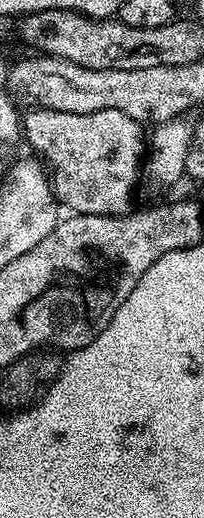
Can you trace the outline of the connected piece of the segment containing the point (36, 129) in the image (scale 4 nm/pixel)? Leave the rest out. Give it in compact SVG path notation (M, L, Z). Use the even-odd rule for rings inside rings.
M32 108L21 117L25 143L30 143L39 152L37 155L41 163L47 173L52 174L52 187L59 205L66 207L67 204L71 213L84 215L124 216L131 211L130 199L134 196L138 176L140 180L143 175L144 153L148 148L142 128L139 121L128 118L128 114L120 110L68 114L47 108Z

